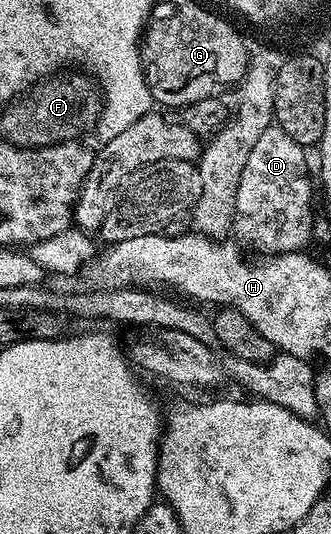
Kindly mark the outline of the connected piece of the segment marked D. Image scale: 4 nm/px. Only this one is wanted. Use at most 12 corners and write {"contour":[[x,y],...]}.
{"contour":[[270,125],[255,141],[233,231],[261,257],[313,239],[306,148]]}

